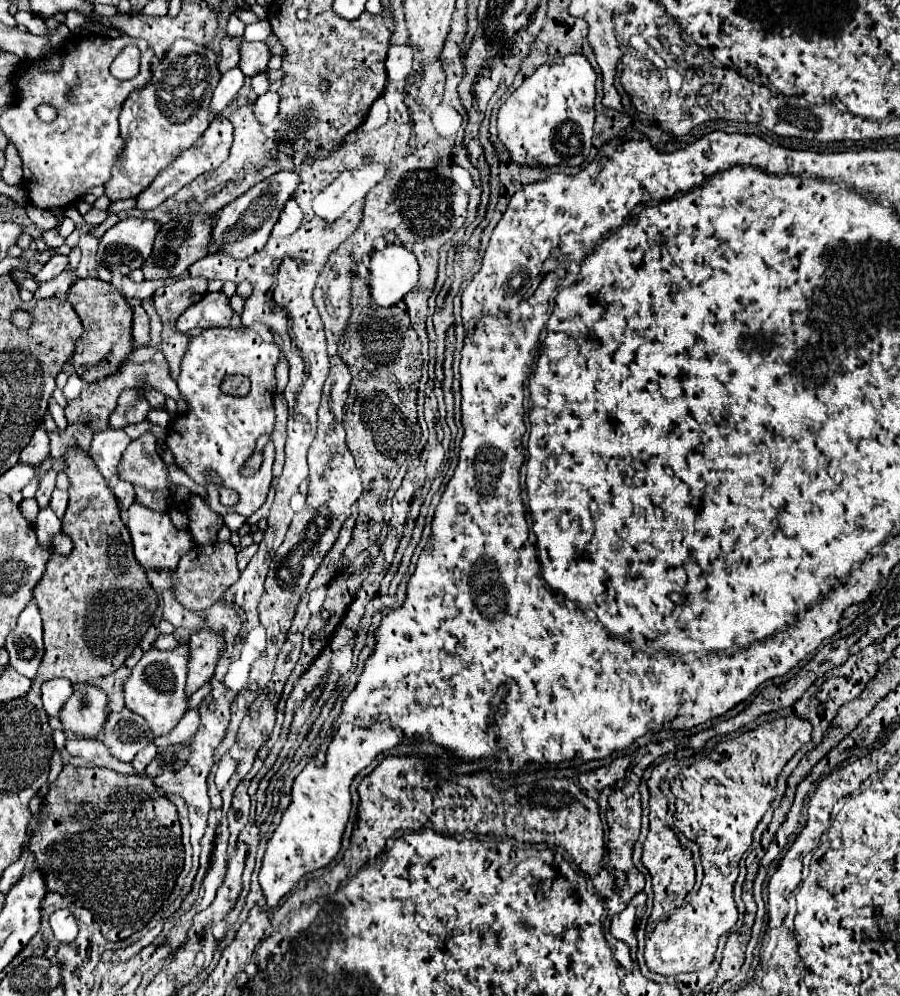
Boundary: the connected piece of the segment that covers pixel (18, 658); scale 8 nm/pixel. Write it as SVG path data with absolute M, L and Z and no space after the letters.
M30 602L20 618L16 628L6 638L6 650L10 654L10 666L20 674L36 676L36 670L42 662L44 644L42 644L42 620L40 610L34 602Z

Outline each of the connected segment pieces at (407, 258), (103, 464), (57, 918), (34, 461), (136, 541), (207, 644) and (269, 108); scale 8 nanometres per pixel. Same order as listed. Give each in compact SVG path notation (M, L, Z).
M388 244L370 258L370 294L378 306L394 306L418 284L416 256L404 246Z
M108 428L106 432L94 434L90 446L90 458L96 462L100 474L106 480L112 480L118 474L118 464L130 442L132 438L124 430Z
M56 910L50 916L50 926L52 926L58 942L68 944L78 936L78 924L76 924L76 918L70 910Z
M38 428L38 432L34 432L30 444L20 452L20 462L22 464L30 464L38 470L38 466L50 456L50 438L46 434L44 428Z
M132 504L128 508L128 530L132 536L132 544L134 544L134 556L136 560L144 566L144 568L154 568L154 570L162 570L162 568L176 568L178 560L184 556L186 550L192 548L192 536L186 530L176 530L168 512L154 512L146 506L140 504Z
M198 630L190 636L190 672L186 680L186 692L196 692L214 674L214 668L224 654L226 642L222 634L214 630Z
M266 92L258 96L254 104L256 118L260 118L262 124L268 124L278 114L278 102L280 102L280 96L276 92Z

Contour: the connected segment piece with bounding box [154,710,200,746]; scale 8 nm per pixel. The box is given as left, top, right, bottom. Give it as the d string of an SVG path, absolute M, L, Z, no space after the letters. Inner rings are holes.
M190 710L186 712L186 716L178 722L178 726L174 728L174 732L170 732L170 736L164 736L162 740L156 740L156 746L166 746L166 744L184 744L190 742L194 738L194 734L200 728L200 712L198 710Z

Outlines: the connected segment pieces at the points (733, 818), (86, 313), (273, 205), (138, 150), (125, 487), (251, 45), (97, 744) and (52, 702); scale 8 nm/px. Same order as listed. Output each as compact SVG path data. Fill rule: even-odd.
M776 718L772 722L764 722L762 726L740 734L732 740L718 744L712 756L721 756L720 760L704 758L692 764L690 768L682 770L672 786L672 794L676 796L676 814L674 825L678 832L668 824L668 798L662 794L662 782L671 766L679 763L676 759L667 759L657 765L647 782L650 786L650 832L644 842L642 864L652 876L654 886L654 910L648 918L646 926L646 954L644 960L650 972L670 976L670 974L684 974L696 972L712 962L718 938L728 932L736 920L738 910L732 898L732 886L738 878L738 862L752 844L752 832L756 824L762 820L764 812L770 808L770 802L776 794L776 778L782 772L784 764L796 754L802 744L810 742L810 722L790 718ZM686 844L700 846L700 868L694 862L694 852Z
M78 278L68 292L68 300L72 302L84 326L82 340L78 340L76 352L72 356L72 366L84 382L94 384L118 372L132 354L132 308L120 290L100 278Z
M282 170L274 176L258 182L246 194L242 194L240 198L230 202L222 210L218 210L216 224L214 224L214 240L212 240L210 250L226 252L226 254L232 254L234 258L246 258L246 256L254 254L256 250L260 250L268 242L270 232L272 232L274 224L278 222L280 212L284 210L286 202L292 198L292 194L300 182L302 182L300 174Z
M178 38L172 44L160 66L152 72L146 88L134 90L122 106L120 138L124 140L124 148L112 166L110 180L104 184L106 196L112 202L136 198L182 148L190 148L206 132L214 120L210 100L218 80L218 54L212 48L198 46L186 38Z
M118 480L118 484L114 486L114 494L120 500L122 508L128 508L134 502L134 486L126 480Z
M242 42L240 44L240 68L246 76L254 76L260 72L266 72L270 62L270 50L264 42Z
M82 738L68 740L66 750L70 756L80 756L84 760L92 760L100 768L112 768L120 774L136 774L136 770L132 768L130 762L122 762L122 760L114 758L110 754L110 748L104 746L104 742L100 742L100 740L82 740Z
M54 678L48 680L46 684L42 684L42 702L44 702L44 710L48 712L48 716L58 718L60 710L64 708L66 700L74 694L74 688L70 684L70 680L66 678Z

